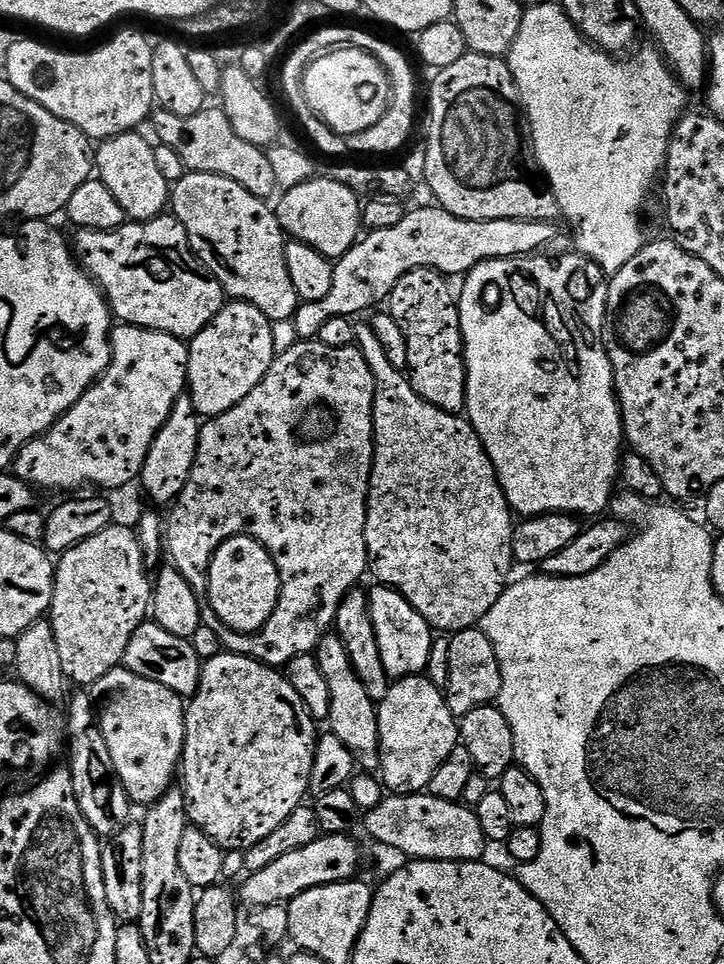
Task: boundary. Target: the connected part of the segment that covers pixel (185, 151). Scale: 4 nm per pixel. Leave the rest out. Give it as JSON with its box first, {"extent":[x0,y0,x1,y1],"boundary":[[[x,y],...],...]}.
{"extent":[150,106,277,202],"boundary":[[[206,106],[193,116],[179,116],[160,110],[151,117],[150,124],[156,127],[155,139],[160,139],[185,164],[183,167],[187,171],[230,178],[230,182],[238,182],[242,190],[250,190],[250,194],[265,202],[277,195],[274,170],[270,167],[267,151],[246,142],[246,138],[238,138],[238,130],[230,126],[230,118],[223,107]]]}

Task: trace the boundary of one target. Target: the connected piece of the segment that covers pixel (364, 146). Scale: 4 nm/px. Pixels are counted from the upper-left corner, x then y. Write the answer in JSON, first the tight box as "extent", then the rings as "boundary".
{"extent":[346,36,416,156],"boundary":[[[368,36],[362,41],[364,51],[369,52],[379,62],[388,75],[388,85],[392,91],[392,99],[388,101],[388,109],[382,118],[370,130],[347,137],[346,148],[352,152],[365,152],[368,156],[388,156],[396,152],[412,136],[412,127],[416,124],[416,72],[408,61],[408,56],[400,48],[395,48],[388,40],[379,40],[376,36]]]}

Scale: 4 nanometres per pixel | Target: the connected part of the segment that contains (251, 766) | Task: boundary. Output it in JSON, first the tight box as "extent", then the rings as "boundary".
{"extent":[182,650,318,850],"boundary":[[[221,650],[216,656],[203,661],[200,669],[200,685],[198,690],[187,701],[184,713],[184,755],[182,757],[182,787],[184,789],[184,801],[188,807],[189,821],[195,827],[201,828],[206,835],[225,850],[240,848],[247,850],[262,842],[278,826],[286,822],[294,814],[296,808],[305,803],[304,796],[309,795],[308,783],[310,782],[310,770],[314,766],[314,754],[316,753],[316,742],[318,739],[317,721],[312,719],[311,714],[306,710],[302,698],[290,686],[287,675],[275,667],[262,664],[258,660],[252,660],[249,656],[239,656],[236,652]]]}

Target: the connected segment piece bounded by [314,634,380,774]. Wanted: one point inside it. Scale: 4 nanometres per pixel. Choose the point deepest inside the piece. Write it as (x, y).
(353, 717)

